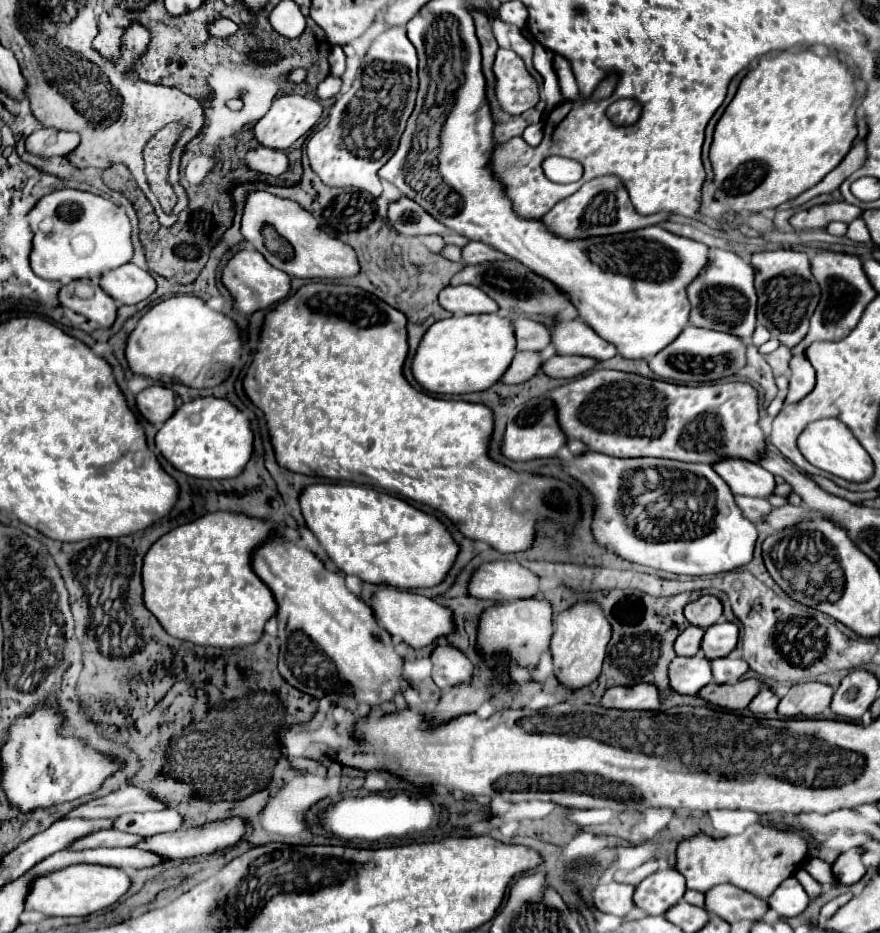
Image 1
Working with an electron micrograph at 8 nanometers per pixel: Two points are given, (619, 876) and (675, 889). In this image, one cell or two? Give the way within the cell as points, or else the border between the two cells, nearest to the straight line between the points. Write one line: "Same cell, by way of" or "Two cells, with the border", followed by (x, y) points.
Two cells, with the border (636, 887), (639, 886), (639, 884), (641, 884), (641, 882), (643, 882), (645, 878), (648, 878), (651, 875), (651, 873), (654, 874), (659, 869)

